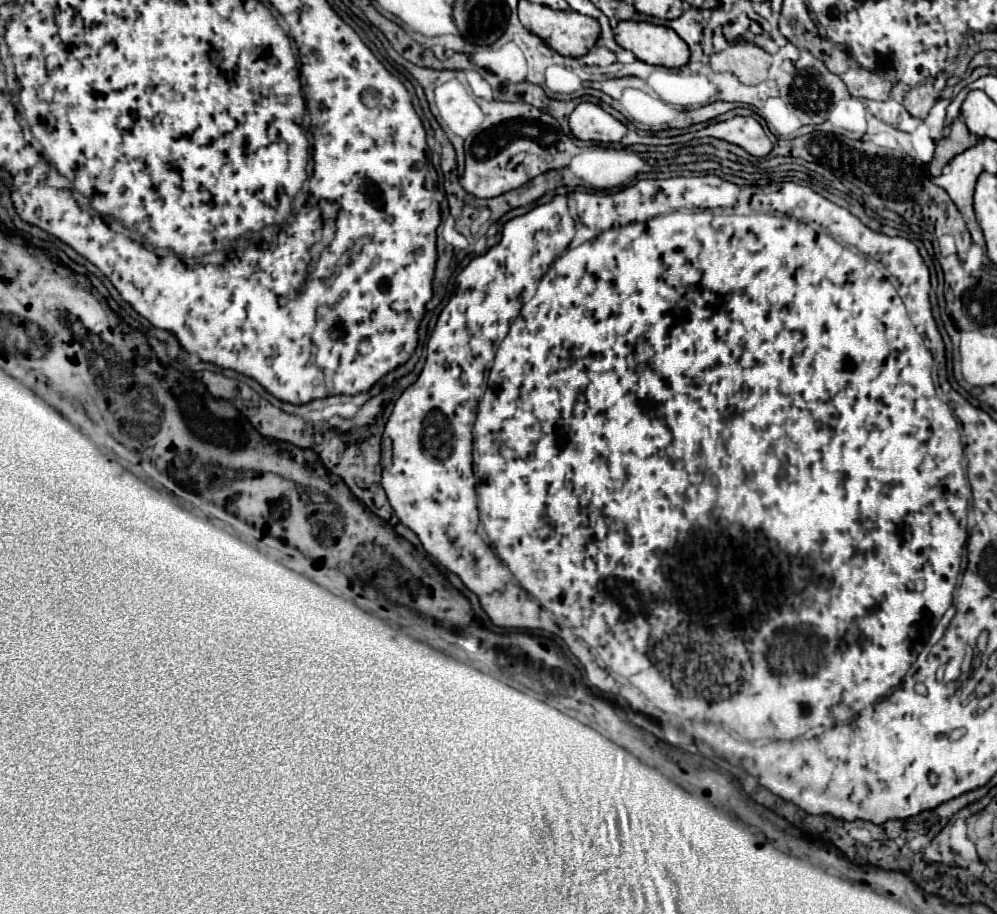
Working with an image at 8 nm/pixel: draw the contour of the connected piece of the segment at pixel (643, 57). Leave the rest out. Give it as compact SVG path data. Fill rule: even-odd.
M619 21L613 31L615 41L643 63L683 67L689 61L687 43L669 27L641 21Z

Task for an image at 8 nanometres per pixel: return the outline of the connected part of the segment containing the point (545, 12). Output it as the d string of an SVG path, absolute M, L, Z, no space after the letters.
M519 1L519 19L527 31L539 35L551 49L555 49L563 57L583 57L591 47L595 47L599 39L599 23L593 17L581 15L577 11L555 11L531 1Z

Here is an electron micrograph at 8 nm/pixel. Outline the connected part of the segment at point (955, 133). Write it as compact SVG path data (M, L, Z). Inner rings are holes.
M955 119L953 125L951 125L951 131L945 139L939 139L937 141L937 149L935 149L935 155L929 163L929 173L933 177L937 177L943 169L943 165L947 165L947 161L951 161L951 157L963 153L965 149L973 147L979 143L979 137L975 137L973 133L969 133L967 125L961 121L961 119Z

